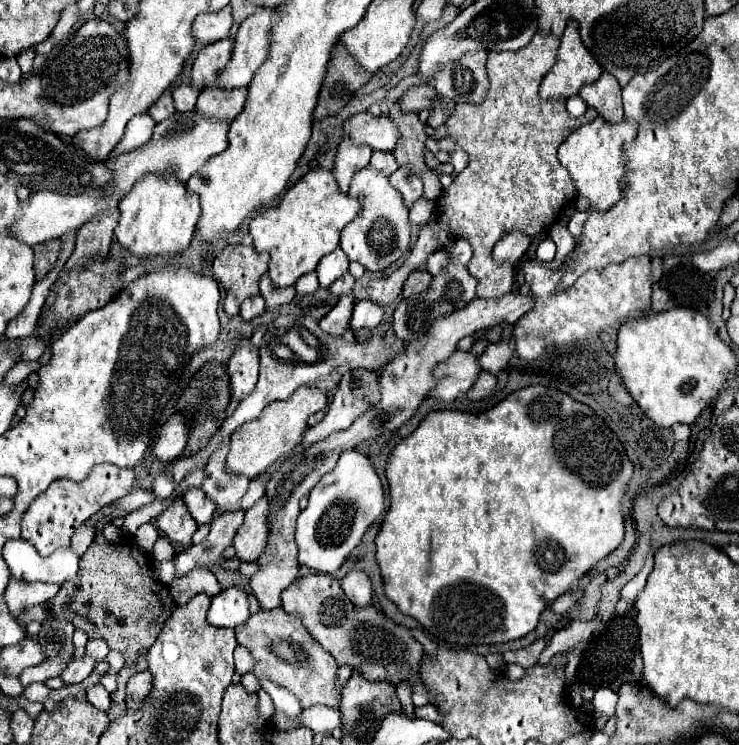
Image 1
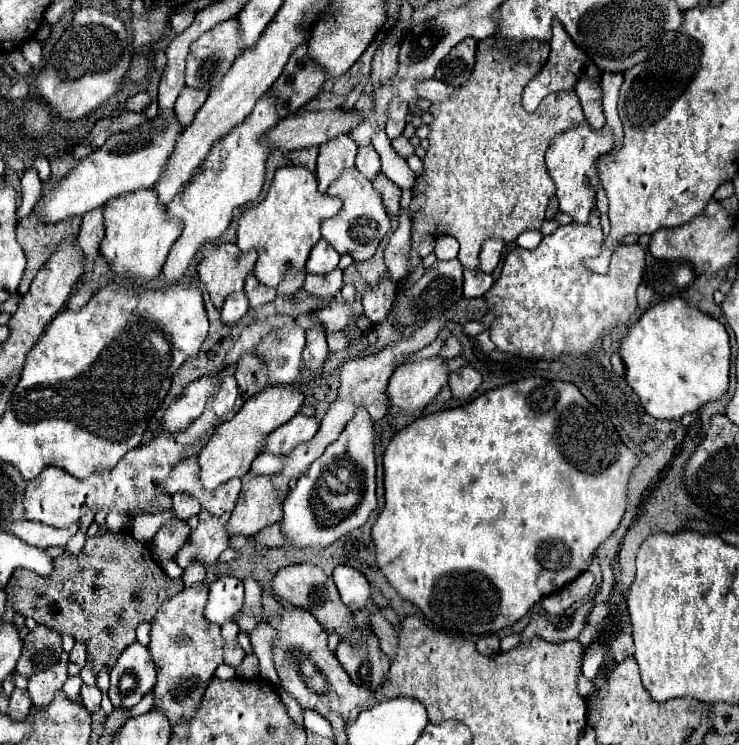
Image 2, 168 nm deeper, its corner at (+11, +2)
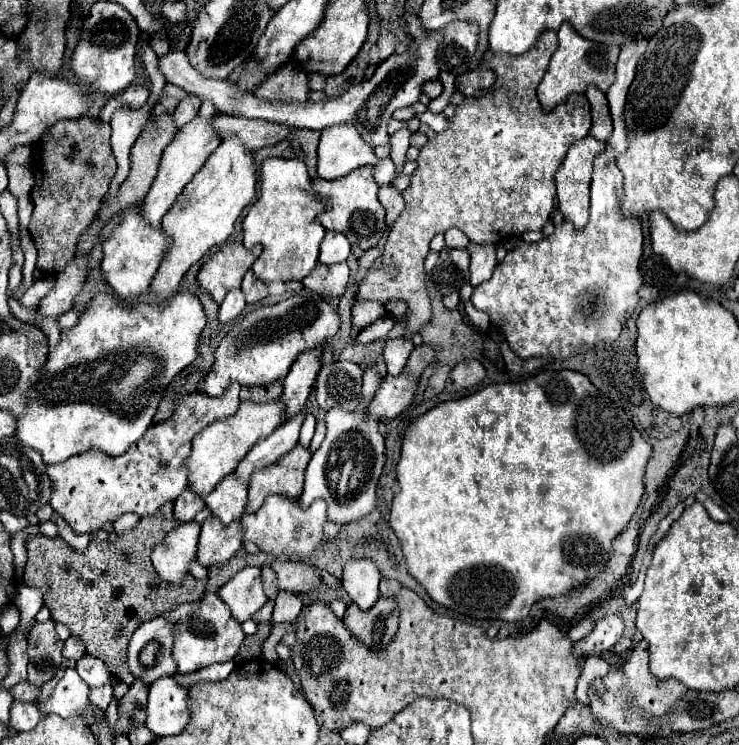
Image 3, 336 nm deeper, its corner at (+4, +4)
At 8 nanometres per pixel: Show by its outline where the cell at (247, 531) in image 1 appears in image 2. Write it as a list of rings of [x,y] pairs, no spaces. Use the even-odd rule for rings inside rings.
[[[253,471],[241,477],[243,489],[227,523],[229,535],[255,535],[263,527],[281,521],[283,497],[271,483],[273,475],[255,475]]]

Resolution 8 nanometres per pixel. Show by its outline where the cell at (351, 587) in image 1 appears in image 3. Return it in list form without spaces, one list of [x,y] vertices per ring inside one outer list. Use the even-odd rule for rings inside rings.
[[[350,559],[344,565],[344,575],[342,575],[342,585],[350,599],[362,609],[372,609],[374,603],[380,599],[378,593],[378,583],[382,575],[378,567],[368,561],[368,559]]]

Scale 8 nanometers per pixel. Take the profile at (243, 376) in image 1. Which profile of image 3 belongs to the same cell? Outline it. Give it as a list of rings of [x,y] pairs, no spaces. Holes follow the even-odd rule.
[[[232,383],[222,397],[208,397],[208,395],[200,395],[200,393],[190,393],[186,395],[174,415],[168,421],[162,421],[154,427],[150,427],[146,431],[146,435],[134,443],[124,455],[120,455],[120,459],[106,459],[106,455],[100,455],[100,451],[88,451],[84,455],[74,455],[68,461],[56,463],[56,465],[48,465],[46,467],[46,475],[52,481],[52,495],[48,505],[60,513],[64,517],[64,521],[74,529],[74,533],[90,533],[94,527],[100,529],[106,521],[116,521],[120,515],[124,513],[136,513],[140,517],[144,515],[152,515],[158,507],[162,507],[168,501],[176,501],[176,497],[180,495],[180,491],[184,491],[188,487],[188,469],[186,469],[186,459],[190,455],[192,449],[192,439],[198,431],[202,431],[206,425],[234,415],[238,411],[240,399],[238,399],[238,391],[240,385]]]

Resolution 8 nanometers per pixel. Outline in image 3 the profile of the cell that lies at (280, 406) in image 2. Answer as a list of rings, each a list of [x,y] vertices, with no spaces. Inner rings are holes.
[[[276,399],[276,401],[266,401],[266,403],[254,403],[254,401],[244,401],[240,403],[240,409],[226,419],[220,419],[192,439],[192,455],[188,457],[188,483],[190,489],[198,495],[208,495],[224,475],[236,471],[238,463],[246,457],[246,453],[252,449],[252,445],[260,439],[270,435],[276,427],[280,427],[286,421],[286,405]]]

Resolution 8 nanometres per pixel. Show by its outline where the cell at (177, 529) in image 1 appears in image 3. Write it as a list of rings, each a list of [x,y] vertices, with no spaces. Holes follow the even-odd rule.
[[[194,521],[180,523],[164,537],[162,545],[154,547],[152,565],[164,581],[178,583],[182,581],[184,575],[188,575],[188,565],[196,557],[198,535],[200,535],[198,523]]]

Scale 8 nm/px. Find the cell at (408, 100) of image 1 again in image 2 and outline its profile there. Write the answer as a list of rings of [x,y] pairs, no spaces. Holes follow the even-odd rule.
[[[437,79],[423,81],[423,83],[417,87],[419,97],[429,99],[431,103],[441,103],[441,101],[445,101],[447,97],[453,95],[453,91],[455,91],[455,89],[453,89],[451,85],[445,85],[443,81],[437,81]]]

